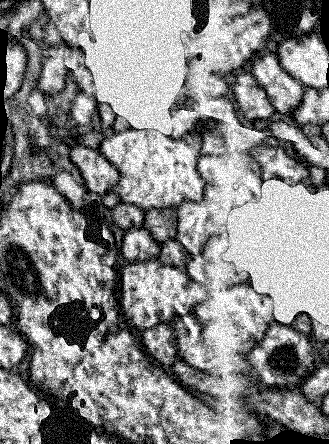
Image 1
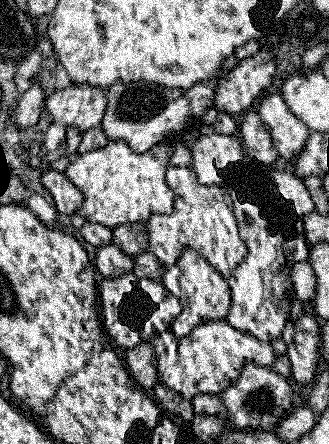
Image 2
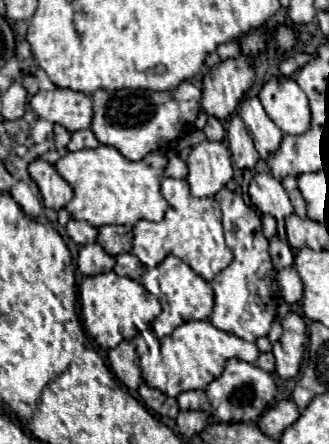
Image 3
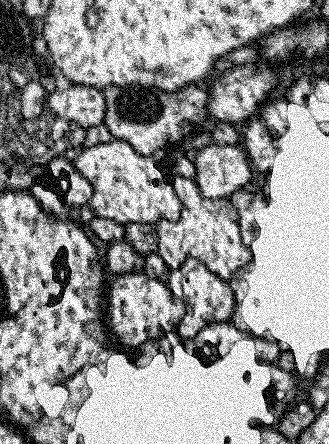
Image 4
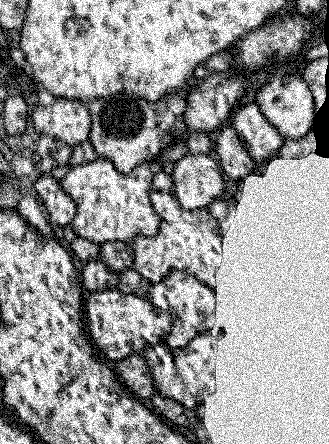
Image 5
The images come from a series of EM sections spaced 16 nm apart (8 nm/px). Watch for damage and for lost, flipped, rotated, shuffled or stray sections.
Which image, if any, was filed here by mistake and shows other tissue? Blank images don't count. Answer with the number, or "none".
none

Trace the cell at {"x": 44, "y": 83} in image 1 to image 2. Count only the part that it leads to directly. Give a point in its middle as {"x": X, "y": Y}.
{"x": 29, "y": 111}

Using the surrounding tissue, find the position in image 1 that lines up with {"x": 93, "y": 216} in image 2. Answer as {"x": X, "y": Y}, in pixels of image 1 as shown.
{"x": 128, "y": 197}

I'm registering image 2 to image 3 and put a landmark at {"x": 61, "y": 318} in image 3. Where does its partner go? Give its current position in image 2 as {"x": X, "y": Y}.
{"x": 81, "y": 317}

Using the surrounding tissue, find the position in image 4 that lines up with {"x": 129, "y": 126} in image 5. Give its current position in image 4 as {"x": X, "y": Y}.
{"x": 146, "y": 112}

